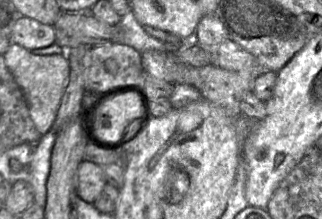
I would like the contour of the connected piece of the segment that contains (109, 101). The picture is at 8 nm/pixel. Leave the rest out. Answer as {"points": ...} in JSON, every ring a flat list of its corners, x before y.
{"points":[[117,92,100,101,92,111,90,133,108,143,118,141,127,124,140,116,143,106,135,92]]}

